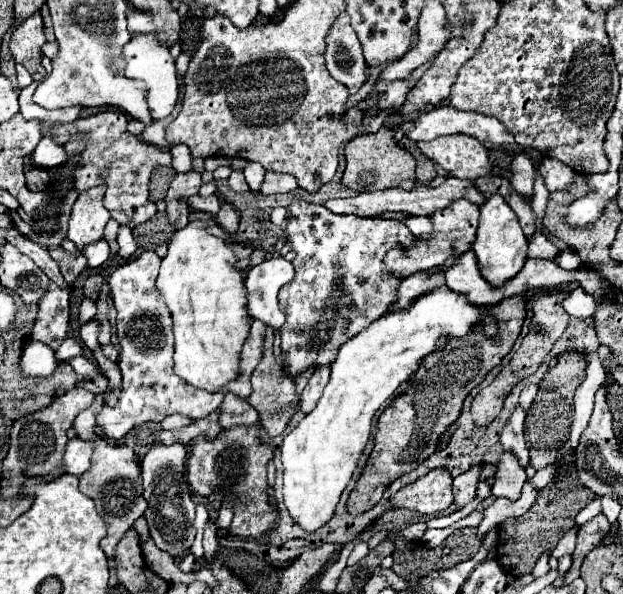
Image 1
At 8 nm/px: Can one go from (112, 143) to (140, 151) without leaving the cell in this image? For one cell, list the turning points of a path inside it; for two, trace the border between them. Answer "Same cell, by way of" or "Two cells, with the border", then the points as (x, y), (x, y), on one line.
Same cell, by way of (126, 151)

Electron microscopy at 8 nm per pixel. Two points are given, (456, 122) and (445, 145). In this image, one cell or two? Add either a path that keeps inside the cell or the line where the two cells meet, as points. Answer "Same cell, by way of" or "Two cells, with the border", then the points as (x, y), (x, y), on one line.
Two cells, with the border (417, 143), (421, 141), (435, 140), (440, 136), (466, 135), (477, 138), (487, 149), (491, 151)

